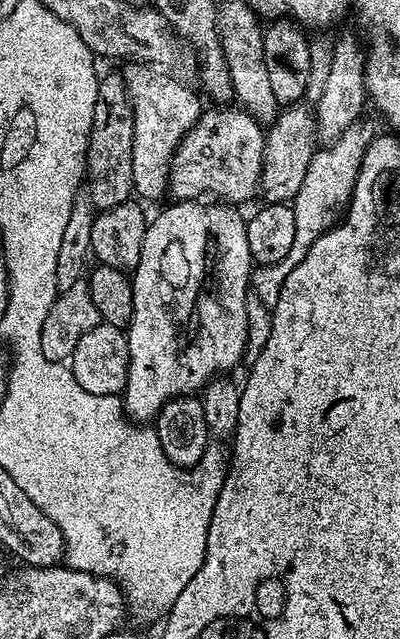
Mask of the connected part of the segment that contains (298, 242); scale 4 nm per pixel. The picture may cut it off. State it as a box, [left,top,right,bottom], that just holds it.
[251,118,378,307]

